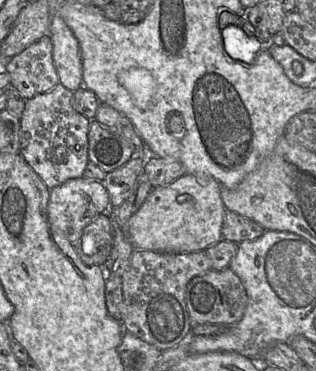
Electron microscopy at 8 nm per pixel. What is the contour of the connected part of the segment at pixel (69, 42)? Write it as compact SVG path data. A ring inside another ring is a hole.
M59 15L52 17L49 35L53 43L53 60L60 83L75 93L84 87L79 42Z

